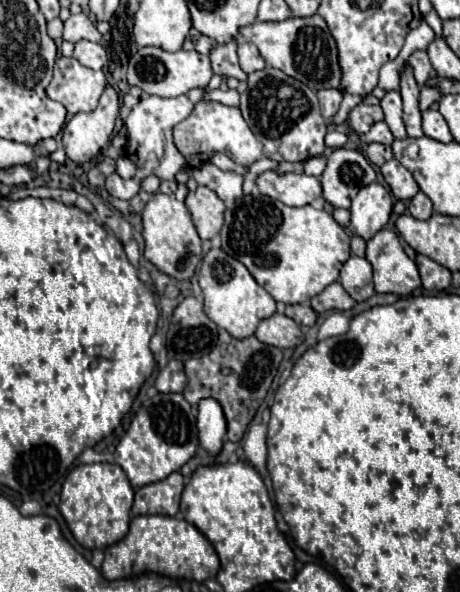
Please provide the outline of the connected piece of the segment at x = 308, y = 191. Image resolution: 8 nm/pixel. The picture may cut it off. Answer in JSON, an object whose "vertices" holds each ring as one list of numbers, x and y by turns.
{"vertices":[[264,172,256,180,262,194,276,198,288,206,306,206,314,198,322,196,322,184,318,178,308,174,284,174,278,176,276,172]]}

